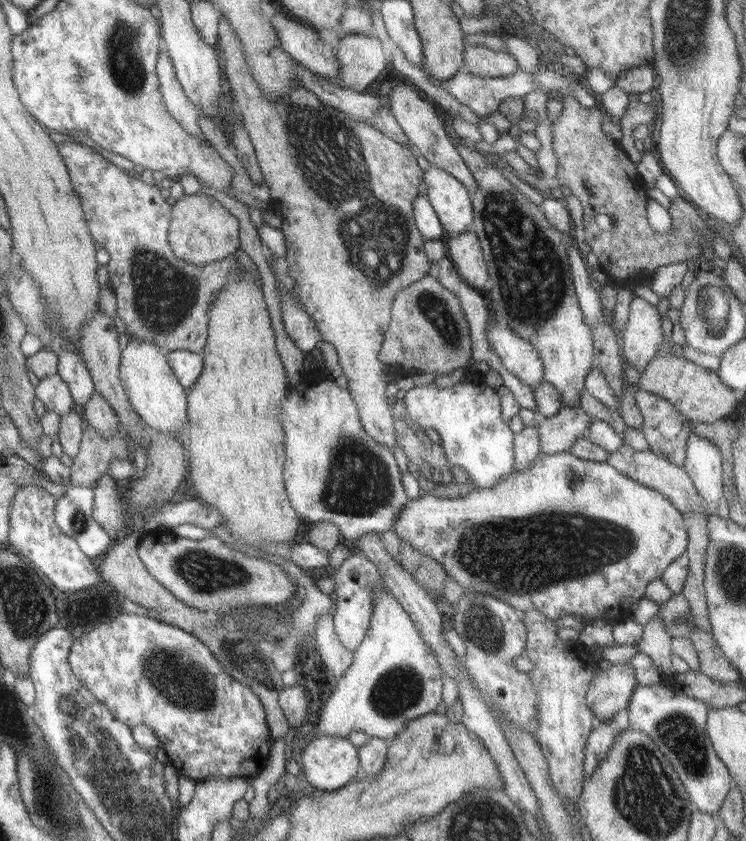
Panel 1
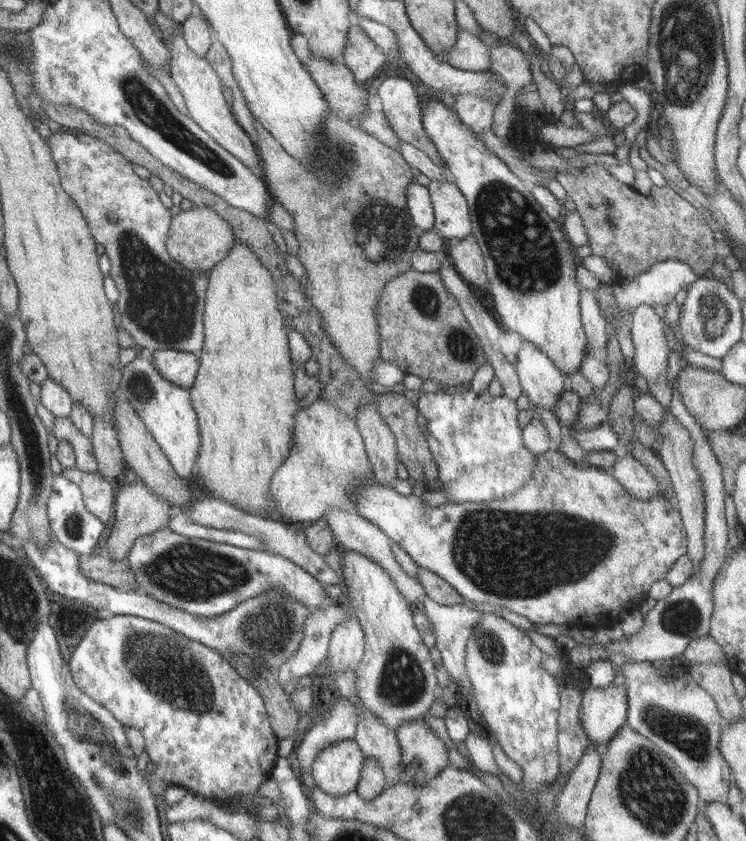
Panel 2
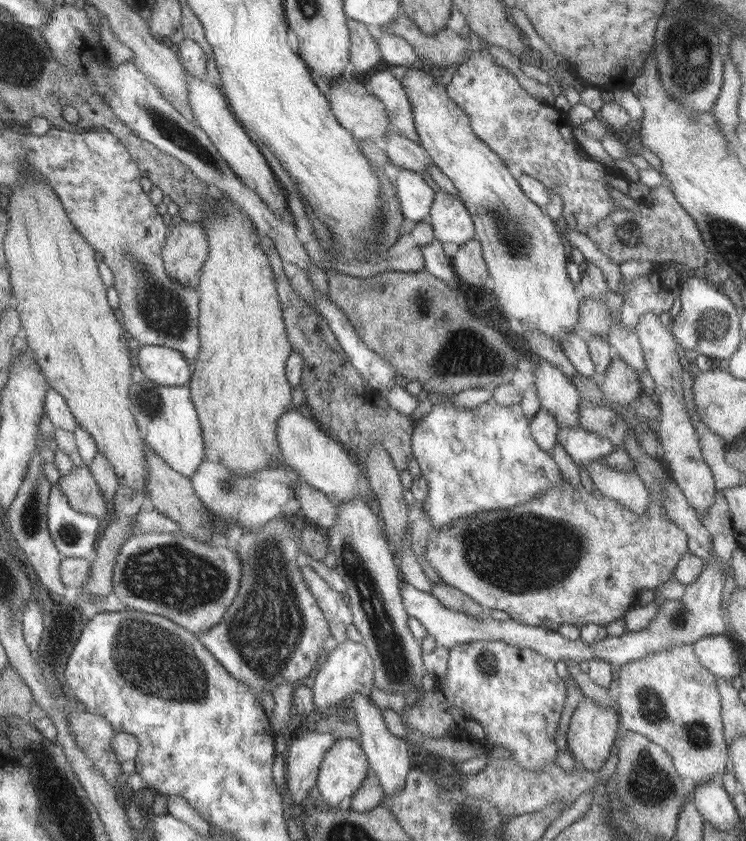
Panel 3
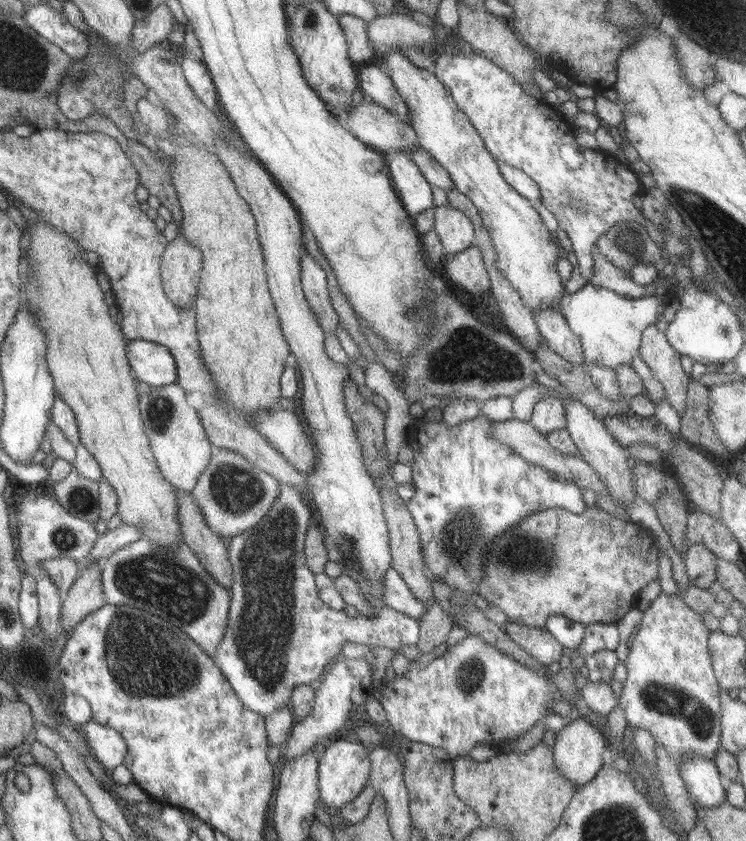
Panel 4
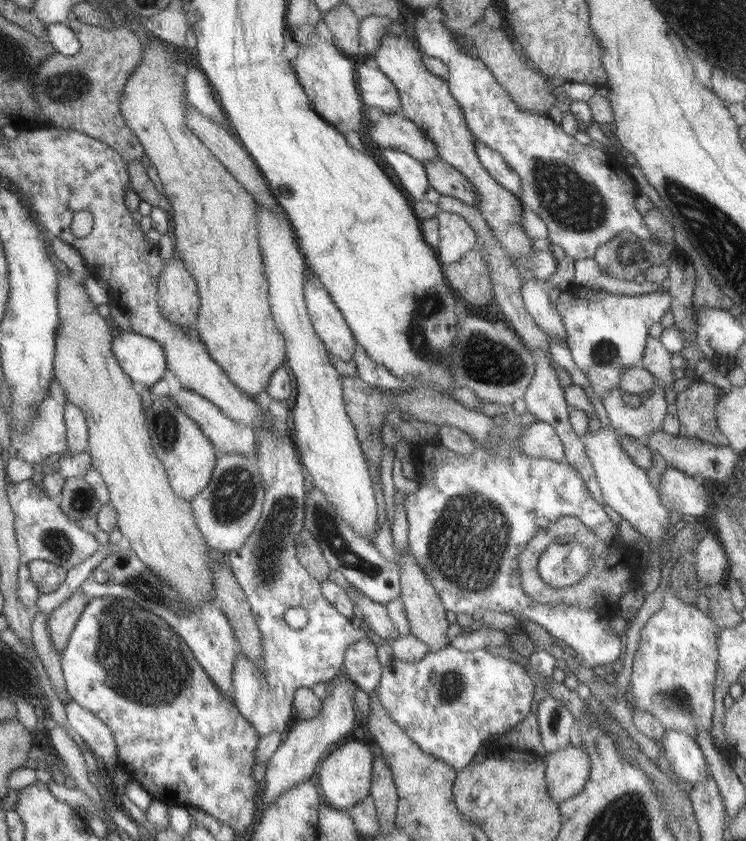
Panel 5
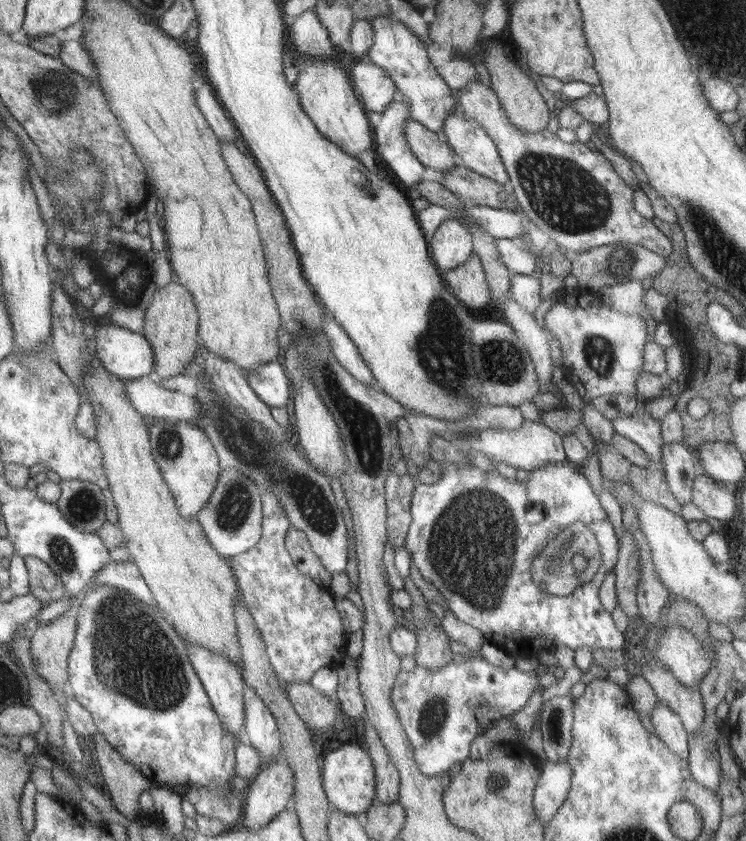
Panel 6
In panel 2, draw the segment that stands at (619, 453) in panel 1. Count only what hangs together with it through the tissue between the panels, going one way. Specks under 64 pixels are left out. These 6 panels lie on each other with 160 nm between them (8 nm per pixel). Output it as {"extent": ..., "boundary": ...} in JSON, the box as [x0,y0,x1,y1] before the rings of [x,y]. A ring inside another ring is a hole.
{"extent":[610,454,662,500],"boundary":[[[632,454],[620,456],[610,473],[628,491],[628,495],[632,495],[632,498],[649,500],[651,496],[660,495],[662,492],[659,482]]]}

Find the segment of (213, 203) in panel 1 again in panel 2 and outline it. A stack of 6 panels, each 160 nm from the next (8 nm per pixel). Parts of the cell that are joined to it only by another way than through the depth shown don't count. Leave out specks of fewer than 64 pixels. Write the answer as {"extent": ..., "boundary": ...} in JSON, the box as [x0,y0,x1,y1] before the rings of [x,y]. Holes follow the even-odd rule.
{"extent":[168,207,236,275],"boundary":[[[192,207],[190,210],[179,214],[176,214],[172,218],[171,225],[172,235],[171,240],[168,240],[168,252],[172,252],[172,260],[184,266],[184,269],[190,270],[192,273],[198,275],[209,272],[212,268],[224,260],[226,255],[230,252],[231,248],[234,247],[236,242],[235,230],[232,229],[228,221],[224,221],[224,218],[220,217],[220,214],[212,211],[207,207]]]}

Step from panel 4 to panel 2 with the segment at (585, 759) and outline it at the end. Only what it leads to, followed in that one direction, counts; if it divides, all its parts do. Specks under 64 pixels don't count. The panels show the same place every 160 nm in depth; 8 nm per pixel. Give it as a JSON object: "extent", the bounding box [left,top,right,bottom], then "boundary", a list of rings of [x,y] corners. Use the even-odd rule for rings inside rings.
{"extent":[580,686,628,749],"boundary":[[[623,686],[586,689],[580,706],[580,725],[592,747],[603,749],[626,724],[628,697]]]}

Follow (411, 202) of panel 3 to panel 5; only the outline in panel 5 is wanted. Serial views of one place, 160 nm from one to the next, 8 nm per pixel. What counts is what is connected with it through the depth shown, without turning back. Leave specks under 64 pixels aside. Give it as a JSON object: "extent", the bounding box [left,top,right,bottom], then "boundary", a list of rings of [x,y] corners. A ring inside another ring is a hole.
{"extent":[381,148,430,200],"boundary":[[[393,148],[381,149],[386,164],[396,174],[402,190],[414,200],[422,200],[426,197],[426,190],[430,186],[427,172],[423,163],[418,162],[409,154]]]}

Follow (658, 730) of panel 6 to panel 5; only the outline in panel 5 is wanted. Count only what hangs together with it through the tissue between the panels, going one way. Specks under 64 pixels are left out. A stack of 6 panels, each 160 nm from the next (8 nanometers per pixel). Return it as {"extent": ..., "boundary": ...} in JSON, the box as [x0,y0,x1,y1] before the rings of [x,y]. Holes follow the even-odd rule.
{"extent":[661,730,710,785],"boundary":[[[665,730],[661,737],[664,739],[664,752],[674,774],[682,777],[689,785],[707,779],[710,775],[708,763],[693,736],[678,730]]]}

